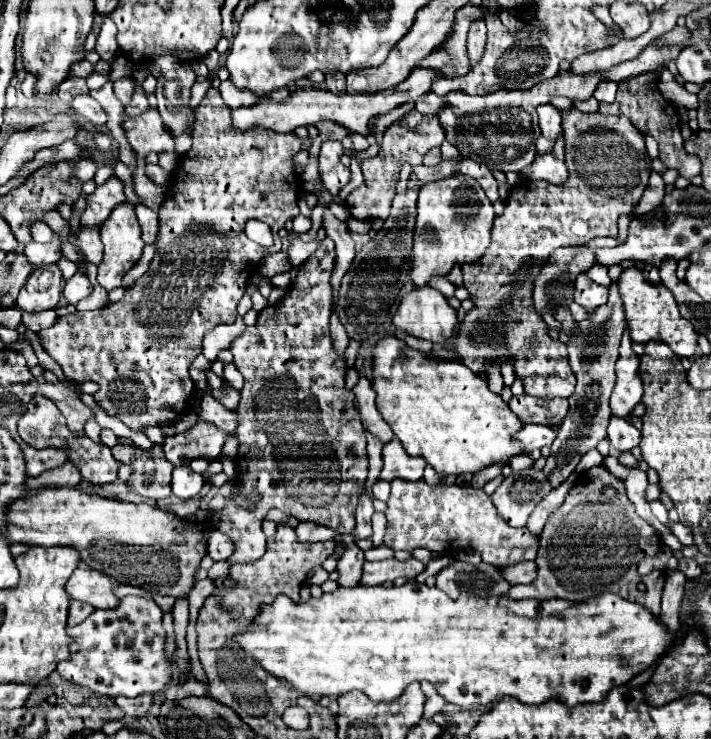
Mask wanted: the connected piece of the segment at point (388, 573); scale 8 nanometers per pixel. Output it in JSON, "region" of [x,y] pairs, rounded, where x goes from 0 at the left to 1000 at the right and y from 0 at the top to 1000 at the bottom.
{"region":[[[540,756],[540,759],[515,759],[512,762],[512,775],[506,783],[506,792],[526,794],[526,792],[540,792],[543,786],[554,786],[560,781],[582,783],[588,775],[596,773],[596,765],[585,756],[577,756],[571,762],[560,756]]]}

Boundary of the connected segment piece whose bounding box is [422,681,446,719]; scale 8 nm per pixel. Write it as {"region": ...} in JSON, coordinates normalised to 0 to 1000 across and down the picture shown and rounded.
{"region":[[[594,922],[594,935],[599,940],[599,954],[596,954],[596,973],[608,973],[613,965],[622,962],[624,957],[624,946],[613,938],[610,927],[605,927],[605,922]]]}

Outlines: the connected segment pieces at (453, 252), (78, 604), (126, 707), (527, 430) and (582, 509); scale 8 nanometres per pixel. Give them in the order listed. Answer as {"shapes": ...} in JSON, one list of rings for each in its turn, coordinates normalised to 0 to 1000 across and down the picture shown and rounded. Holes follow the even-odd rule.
{"shapes":[[[[633,237],[627,242],[599,248],[588,264],[588,294],[582,310],[579,340],[579,383],[602,386],[608,372],[627,372],[636,359],[672,353],[689,332],[689,307],[695,283],[667,240]]],[[[101,813],[98,819],[98,827],[96,827],[96,846],[110,846],[115,843],[127,829],[132,829],[132,821],[129,819],[121,819],[115,813]]],[[[194,940],[194,943],[188,943],[188,946],[163,943],[160,951],[163,951],[177,968],[197,970],[197,968],[203,968],[203,965],[208,963],[208,957],[214,954],[214,943],[211,943],[211,940]]],[[[740,572],[729,586],[723,586],[723,597],[737,605],[737,610],[751,610],[762,608],[765,602],[776,602],[782,586],[768,578],[768,575],[754,575],[754,572]]],[[[850,632],[824,637],[802,662],[796,678],[774,697],[759,721],[759,743],[754,754],[757,781],[745,792],[723,792],[714,802],[720,811],[788,808],[816,816],[847,802],[864,802],[883,813],[900,816],[920,832],[928,832],[928,808],[937,786],[934,773],[917,773],[909,781],[895,781],[895,789],[889,789],[892,765],[897,765],[897,759],[909,751],[931,746],[928,724],[895,697],[872,648],[864,645],[864,651],[852,651],[852,656],[861,656],[869,664],[864,678],[844,670],[850,645],[858,645]],[[897,786],[909,789],[906,802],[897,800]]]]}

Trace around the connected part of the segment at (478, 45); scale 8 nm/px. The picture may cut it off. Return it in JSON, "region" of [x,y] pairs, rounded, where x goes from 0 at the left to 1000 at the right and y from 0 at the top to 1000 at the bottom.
{"region":[[[669,26],[661,34],[661,45],[658,45],[658,74],[664,88],[669,88],[678,80],[681,61],[684,61],[684,34],[681,26]]]}

